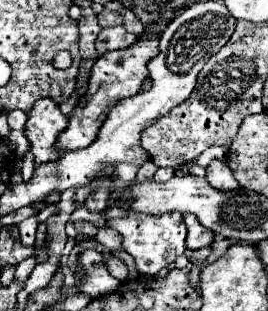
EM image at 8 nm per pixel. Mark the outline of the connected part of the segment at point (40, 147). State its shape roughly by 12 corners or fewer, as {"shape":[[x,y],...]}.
{"shape":[[45,97],[25,125],[35,165],[59,161],[67,117]]}

